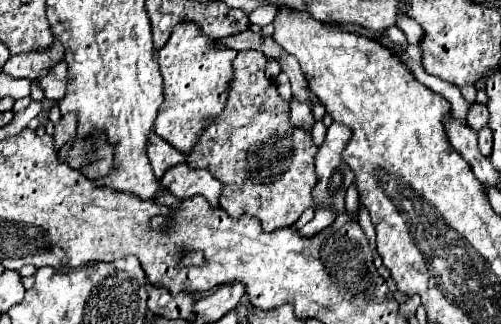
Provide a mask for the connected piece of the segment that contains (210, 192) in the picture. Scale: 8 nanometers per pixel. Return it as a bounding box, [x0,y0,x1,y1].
[161,162,223,210]

